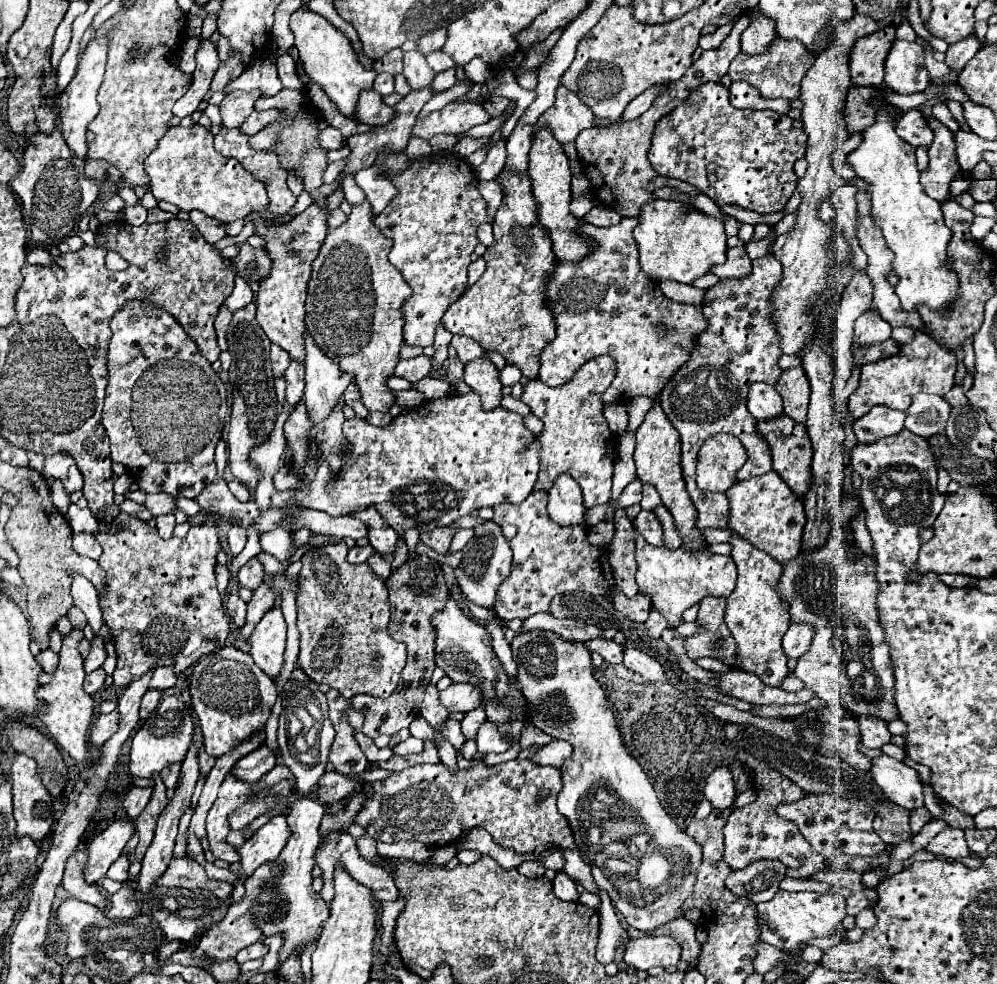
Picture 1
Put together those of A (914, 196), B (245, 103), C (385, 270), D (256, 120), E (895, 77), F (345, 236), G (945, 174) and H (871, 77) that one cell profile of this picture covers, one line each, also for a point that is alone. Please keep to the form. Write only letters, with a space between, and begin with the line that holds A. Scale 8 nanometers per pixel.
A
B
C F
D
E
G
H

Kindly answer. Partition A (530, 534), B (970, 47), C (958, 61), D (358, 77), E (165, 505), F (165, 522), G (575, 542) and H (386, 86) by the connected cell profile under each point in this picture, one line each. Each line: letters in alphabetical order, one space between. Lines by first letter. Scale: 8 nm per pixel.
A G
B C
D
E
F
H

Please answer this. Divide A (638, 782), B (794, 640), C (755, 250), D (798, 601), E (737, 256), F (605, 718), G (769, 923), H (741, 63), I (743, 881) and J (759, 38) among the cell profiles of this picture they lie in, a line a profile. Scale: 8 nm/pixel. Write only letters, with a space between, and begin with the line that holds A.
A F
B
C
D
E
G
H
I
J

